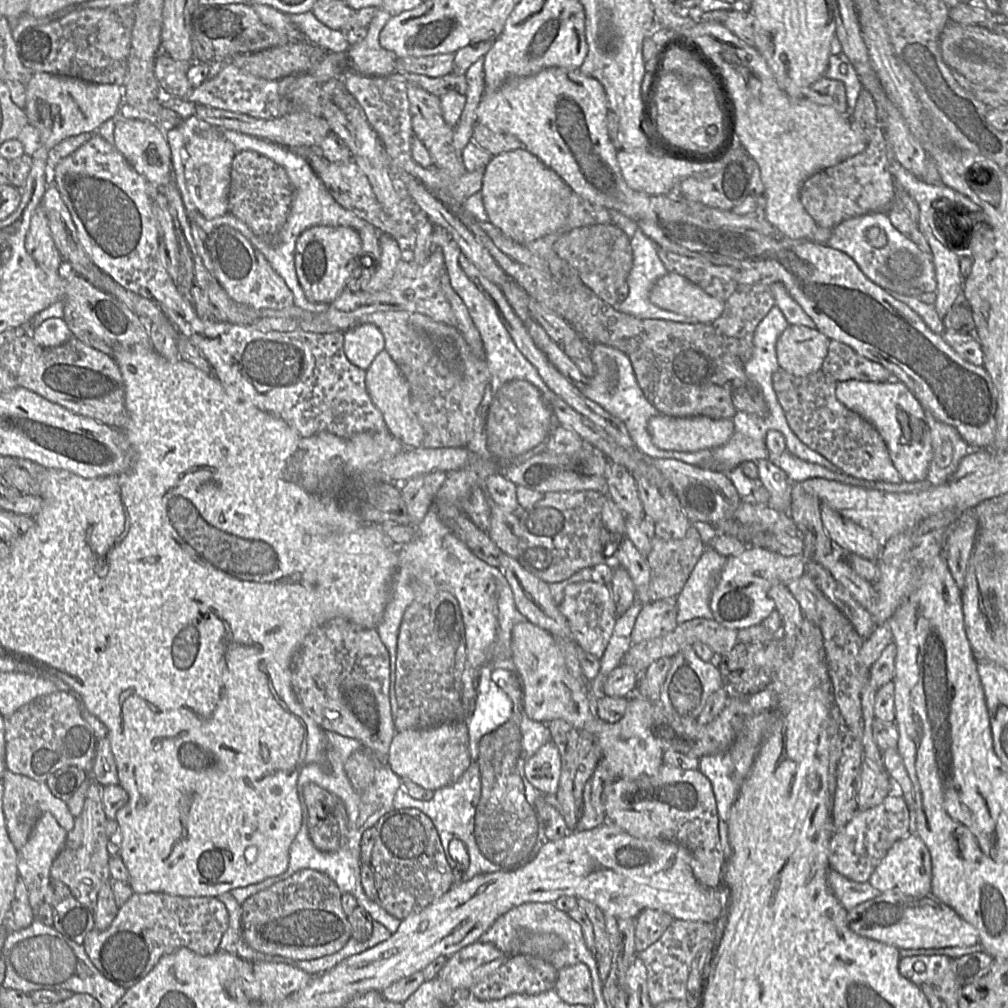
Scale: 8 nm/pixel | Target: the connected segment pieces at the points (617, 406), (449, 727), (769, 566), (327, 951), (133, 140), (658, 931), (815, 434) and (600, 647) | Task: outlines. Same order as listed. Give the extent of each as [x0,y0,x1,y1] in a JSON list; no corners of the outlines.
[[579,345,744,474],[387,721,469,791],[710,547,806,631],[241,869,351,960],[112,118,172,188],[635,909,674,953],[772,368,902,482],[558,581,617,659]]

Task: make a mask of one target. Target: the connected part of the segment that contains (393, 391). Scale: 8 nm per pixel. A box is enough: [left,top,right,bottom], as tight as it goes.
[366,351,425,447]

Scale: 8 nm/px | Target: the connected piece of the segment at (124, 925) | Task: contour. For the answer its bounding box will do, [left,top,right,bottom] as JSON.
[83,893,228,989]

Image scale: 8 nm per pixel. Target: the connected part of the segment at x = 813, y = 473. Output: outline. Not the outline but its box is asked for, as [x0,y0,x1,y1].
[772,450,862,487]

